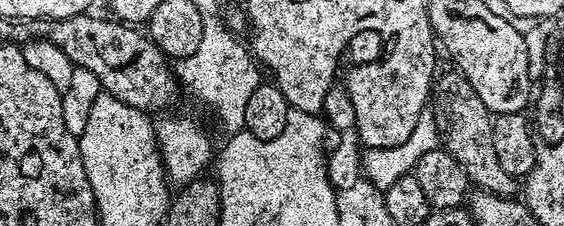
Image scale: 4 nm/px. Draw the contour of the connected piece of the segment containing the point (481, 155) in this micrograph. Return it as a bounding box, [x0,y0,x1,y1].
[431,70,518,198]

